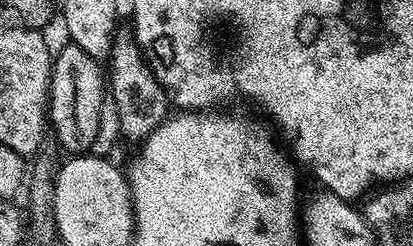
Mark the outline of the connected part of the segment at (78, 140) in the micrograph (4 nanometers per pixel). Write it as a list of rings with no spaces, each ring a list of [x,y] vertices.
[[[68,43],[65,49],[55,54],[52,63],[52,79],[48,82],[48,119],[50,133],[56,136],[56,141],[65,149],[68,155],[84,155],[96,141],[100,133],[100,116],[104,113],[104,101],[106,105],[106,77],[100,74],[101,62],[94,60],[82,47]]]

